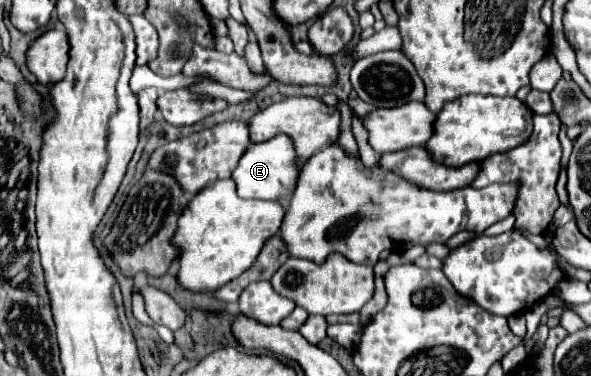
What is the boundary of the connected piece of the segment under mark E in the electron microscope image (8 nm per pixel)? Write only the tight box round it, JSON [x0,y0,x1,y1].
[233,136,297,200]

